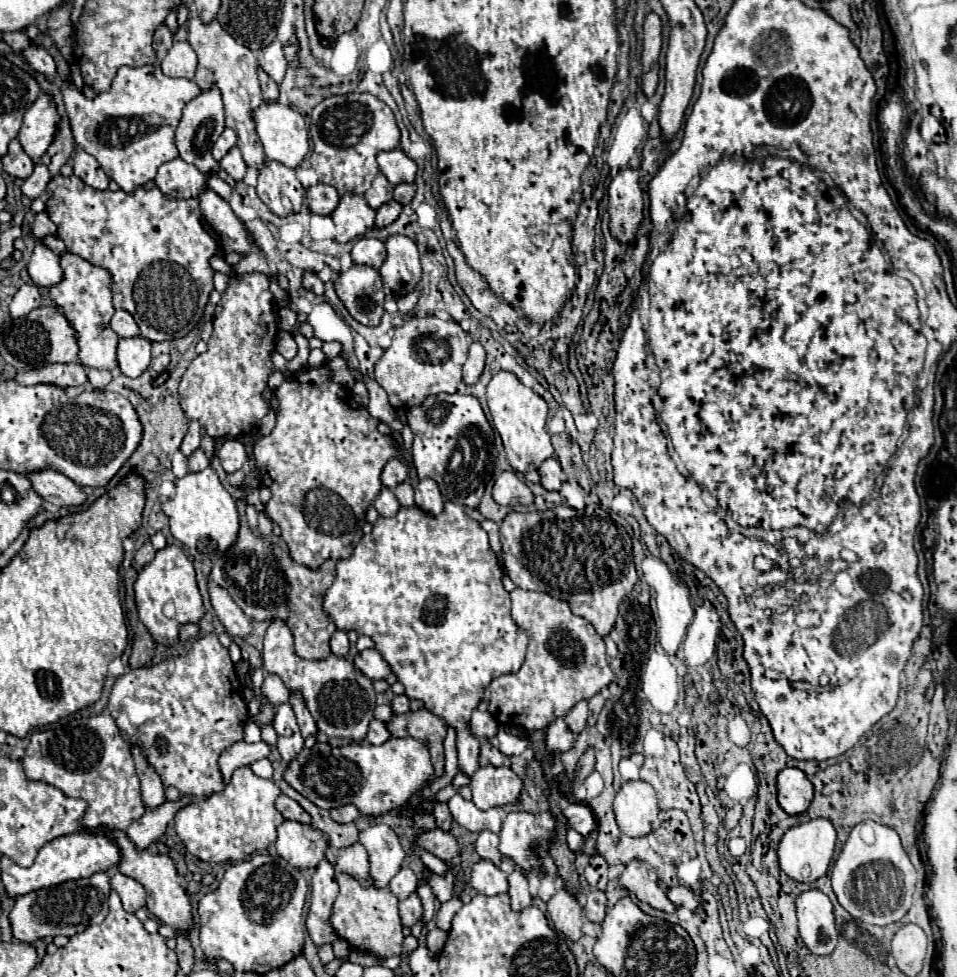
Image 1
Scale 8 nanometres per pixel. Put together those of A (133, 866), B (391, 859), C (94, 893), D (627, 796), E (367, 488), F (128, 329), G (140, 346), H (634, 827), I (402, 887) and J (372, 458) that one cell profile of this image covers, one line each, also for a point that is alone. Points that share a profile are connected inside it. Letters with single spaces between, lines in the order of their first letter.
A
B
C
D H
E J
F
G
I

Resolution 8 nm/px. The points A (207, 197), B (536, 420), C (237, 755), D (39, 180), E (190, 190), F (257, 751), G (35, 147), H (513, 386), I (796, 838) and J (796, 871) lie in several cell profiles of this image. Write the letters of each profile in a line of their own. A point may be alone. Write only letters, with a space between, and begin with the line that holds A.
A
B H
C F
D
E
G
I J

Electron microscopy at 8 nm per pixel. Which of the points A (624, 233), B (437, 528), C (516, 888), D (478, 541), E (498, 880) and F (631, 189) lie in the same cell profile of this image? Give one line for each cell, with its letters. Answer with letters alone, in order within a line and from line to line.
A F
B D
C
E

